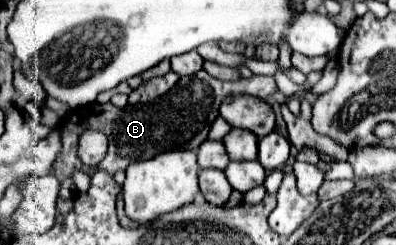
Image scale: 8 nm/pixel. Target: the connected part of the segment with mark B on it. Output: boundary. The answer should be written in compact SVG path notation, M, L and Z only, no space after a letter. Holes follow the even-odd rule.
M198 71L198 73L194 73L192 77L182 77L166 95L162 95L160 99L156 99L156 103L138 103L138 105L126 105L124 109L118 109L118 107L114 107L112 103L106 103L106 105L100 105L100 103L92 103L92 105L86 105L86 107L78 107L76 111L72 111L66 119L64 119L64 123L60 125L60 141L62 141L62 151L58 153L58 157L56 157L56 161L54 161L54 175L58 177L58 181L60 181L60 193L58 193L58 199L64 199L64 201L68 201L68 199L74 199L74 195L76 195L76 185L74 185L74 179L72 179L72 175L74 175L74 171L86 171L88 175L92 175L96 169L100 169L100 171L106 171L106 173L110 173L110 175L114 175L116 171L124 171L128 165L130 165L130 161L134 163L134 161L142 161L142 159L152 159L154 155L158 155L158 153L164 153L164 151L172 151L172 149L198 149L198 145L208 137L208 131L210 131L210 125L214 123L214 119L218 117L218 107L220 107L220 103L228 97L228 95L240 95L240 93L250 93L250 95L256 95L256 97L260 97L260 99L268 99L268 97L272 97L274 93L278 91L278 87L276 87L276 79L274 77L264 77L264 75L254 75L252 79L238 79L238 81L220 81L220 79L214 79L212 75L208 75L206 71ZM86 127L94 127L94 129L102 129L102 131L106 131L106 135L108 135L108 141L110 141L110 147L108 147L108 157L96 167L96 169L92 169L92 167L84 167L82 163L80 163L80 159L76 157L76 145L78 145L78 135L86 129Z

